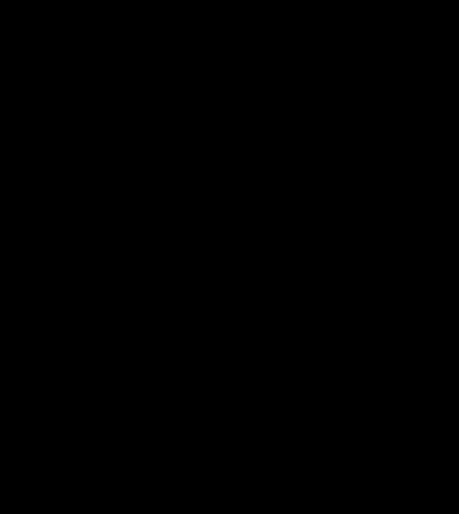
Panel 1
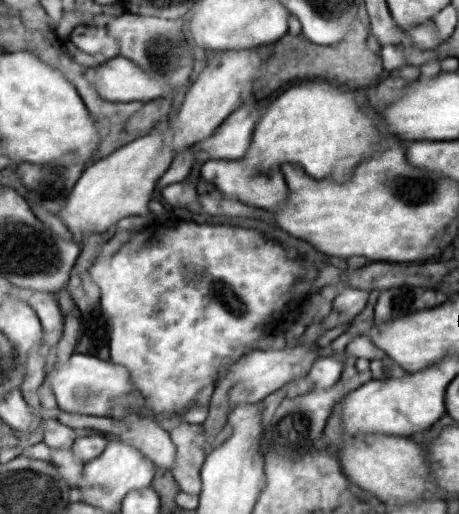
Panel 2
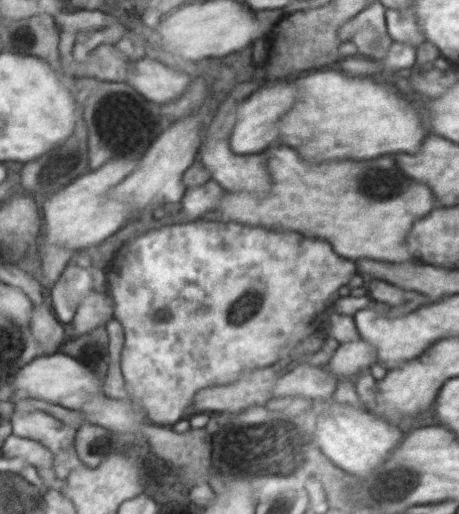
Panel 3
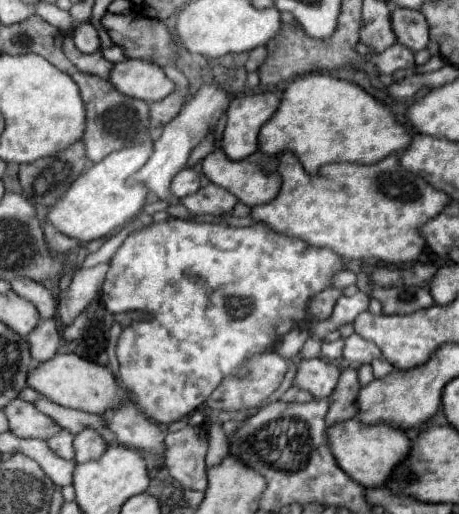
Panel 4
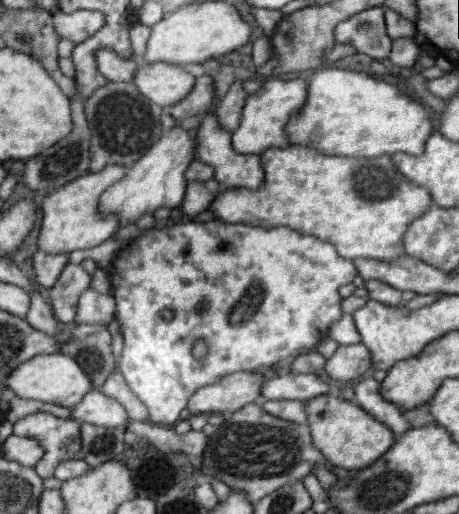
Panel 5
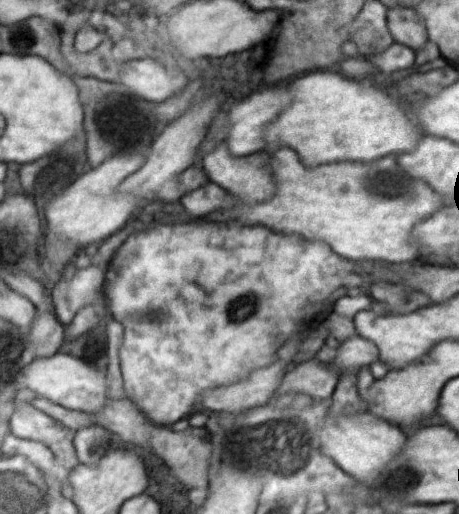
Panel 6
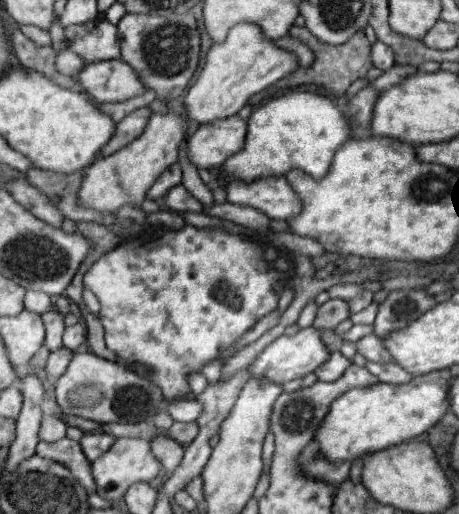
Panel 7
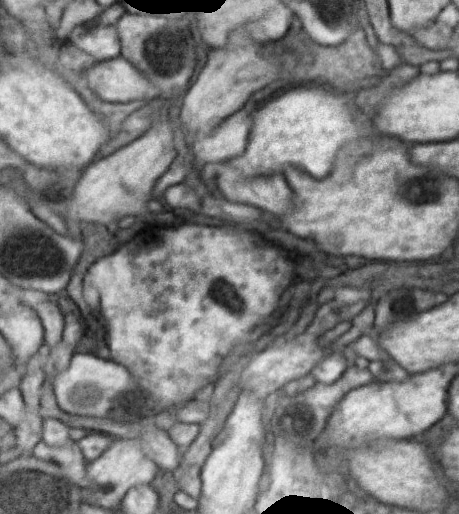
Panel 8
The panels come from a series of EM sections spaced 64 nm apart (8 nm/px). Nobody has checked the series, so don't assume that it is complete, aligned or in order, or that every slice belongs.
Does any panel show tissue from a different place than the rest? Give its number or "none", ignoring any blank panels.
none

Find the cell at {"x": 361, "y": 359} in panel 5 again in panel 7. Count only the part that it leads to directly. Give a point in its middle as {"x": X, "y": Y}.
{"x": 371, "y": 347}

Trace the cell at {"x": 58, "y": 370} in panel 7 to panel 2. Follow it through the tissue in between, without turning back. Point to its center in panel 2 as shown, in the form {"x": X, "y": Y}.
{"x": 65, "y": 350}

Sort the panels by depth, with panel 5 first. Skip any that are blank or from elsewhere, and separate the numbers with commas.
5, 3, 6, 4, 2, 8, 7

